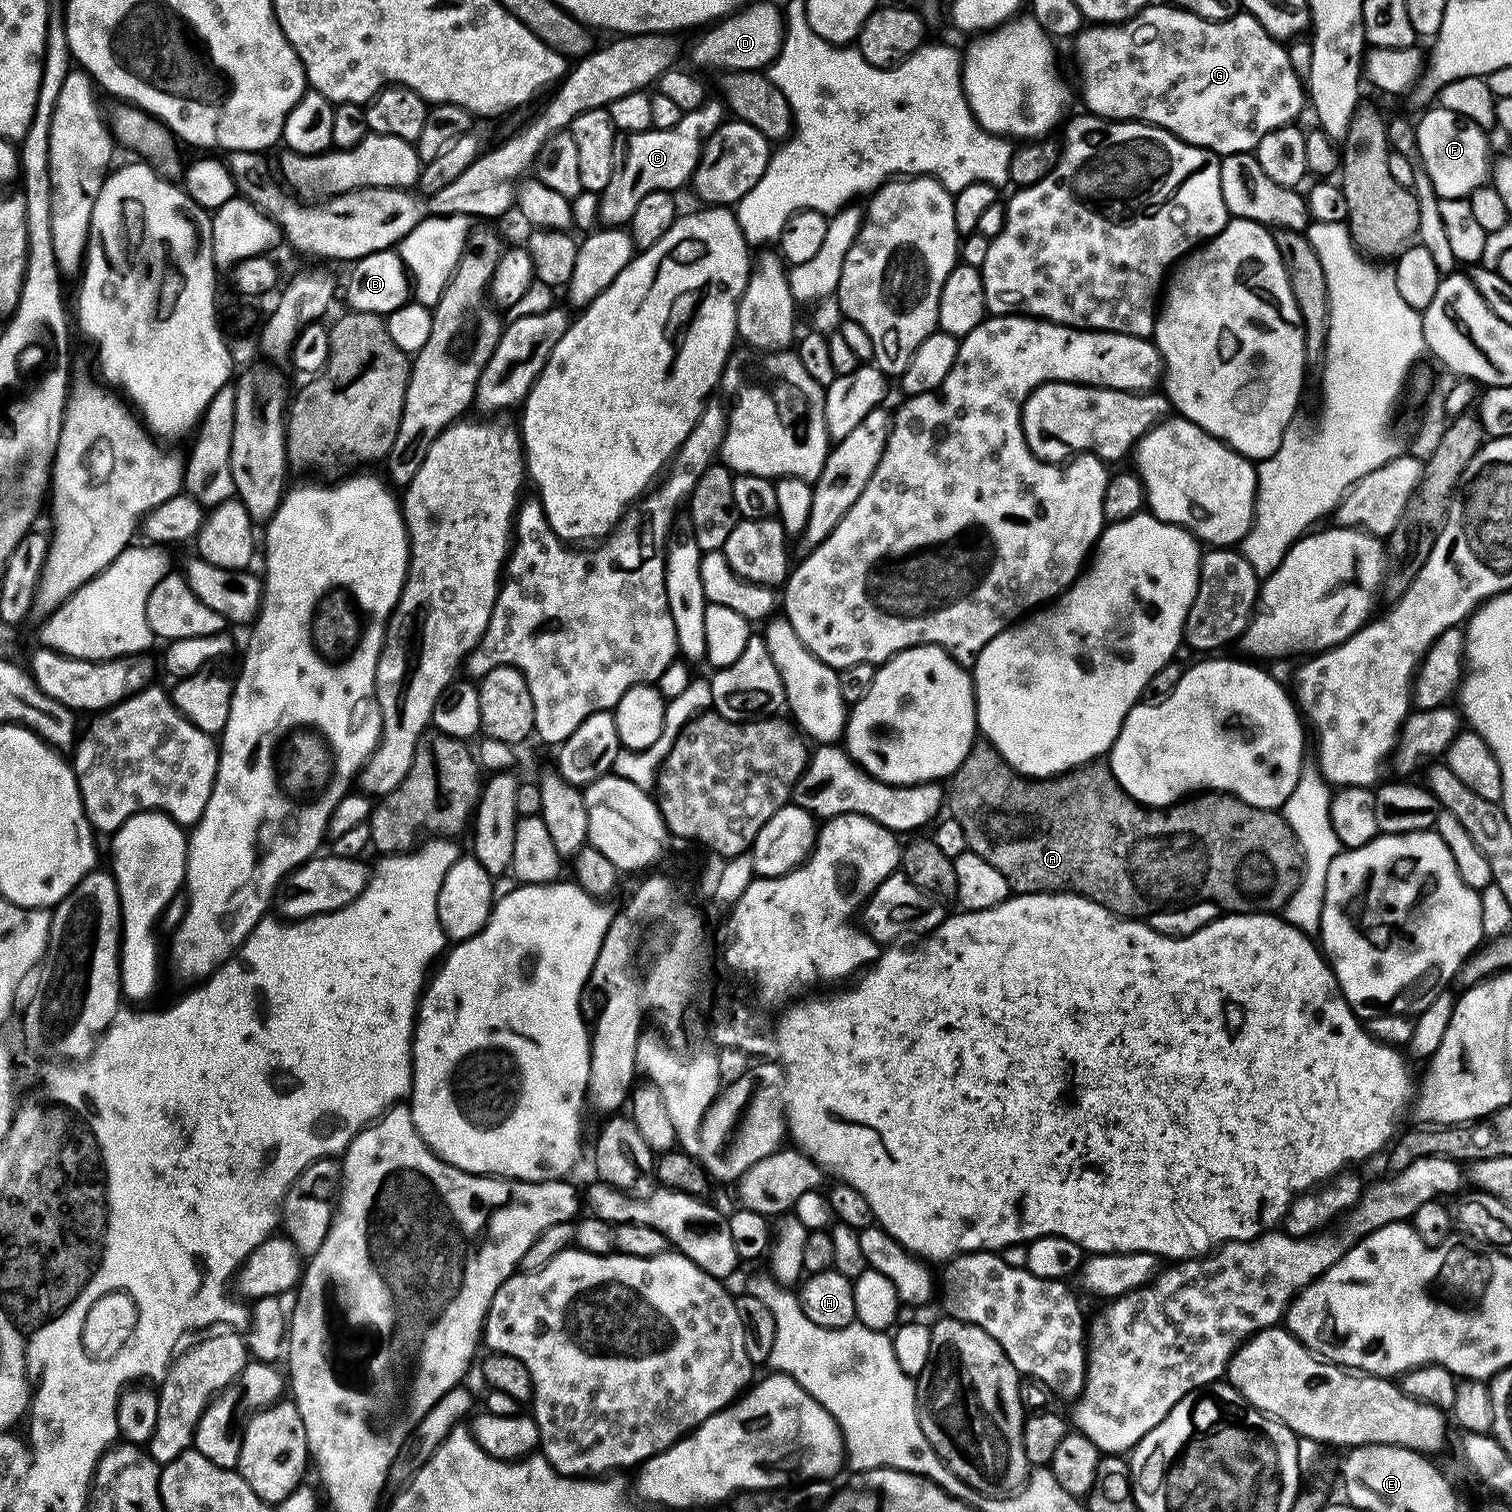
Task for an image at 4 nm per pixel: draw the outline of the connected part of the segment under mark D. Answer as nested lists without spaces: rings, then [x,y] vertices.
[[[751,4],[733,12],[731,16],[725,16],[693,42],[693,69],[720,68],[724,72],[755,72],[767,69],[780,55],[780,47],[784,44],[785,13],[781,9],[779,12],[772,4]]]

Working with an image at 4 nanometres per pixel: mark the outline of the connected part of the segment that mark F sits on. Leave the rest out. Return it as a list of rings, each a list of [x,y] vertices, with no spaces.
[[[1432,106],[1420,121],[1415,121],[1416,150],[1422,171],[1428,175],[1440,200],[1462,200],[1489,183],[1493,157],[1488,157],[1488,136],[1485,129],[1458,113],[1441,106]]]

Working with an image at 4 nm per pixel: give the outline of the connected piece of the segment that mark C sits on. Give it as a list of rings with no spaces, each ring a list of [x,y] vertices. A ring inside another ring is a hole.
[[[709,99],[701,108],[681,115],[672,128],[652,128],[645,132],[633,132],[627,138],[628,145],[623,145],[622,159],[615,174],[600,193],[600,219],[604,226],[624,226],[634,214],[638,202],[646,194],[655,192],[675,193],[689,183],[704,143],[714,134],[714,130],[726,119],[726,108],[719,99]]]

